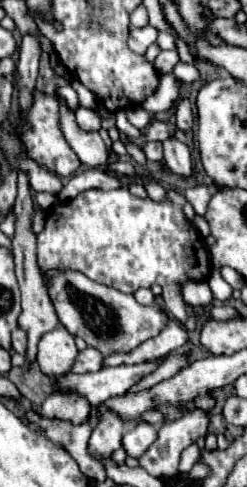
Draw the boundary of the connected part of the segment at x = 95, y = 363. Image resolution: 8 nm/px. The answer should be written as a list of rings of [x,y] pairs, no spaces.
[[[86,348],[78,354],[78,360],[74,362],[72,372],[96,372],[104,366],[104,354],[100,354],[96,348]]]

